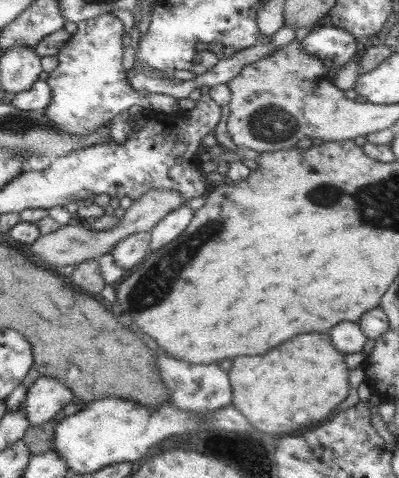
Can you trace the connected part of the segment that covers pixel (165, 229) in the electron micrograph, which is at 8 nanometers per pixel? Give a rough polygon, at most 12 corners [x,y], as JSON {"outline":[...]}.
{"outline":[[188,204],[165,216],[150,231],[150,252],[187,229]]}

